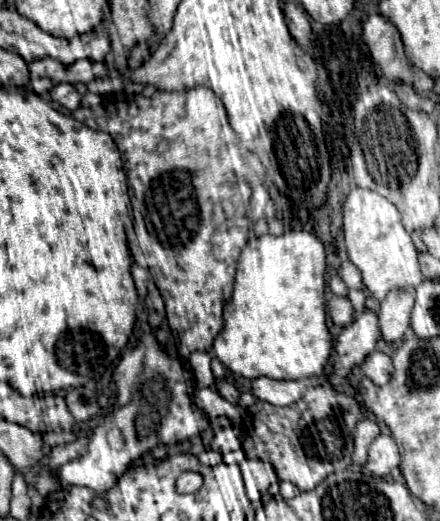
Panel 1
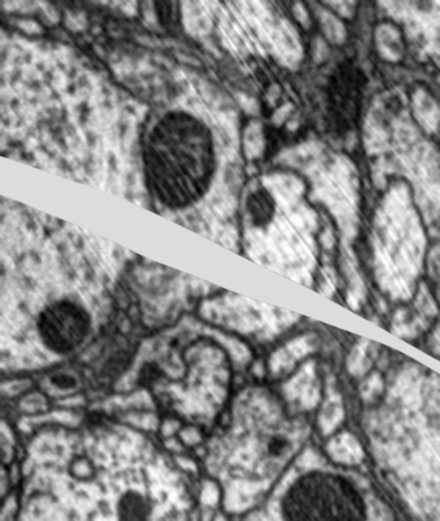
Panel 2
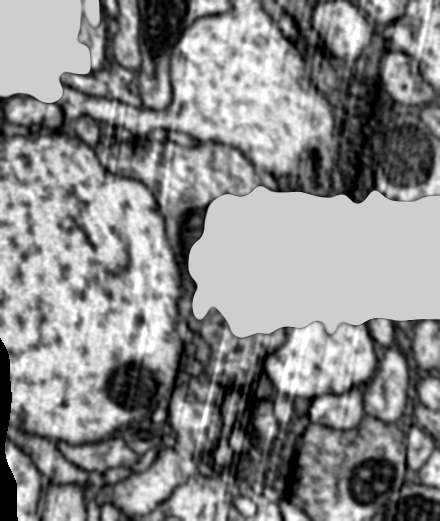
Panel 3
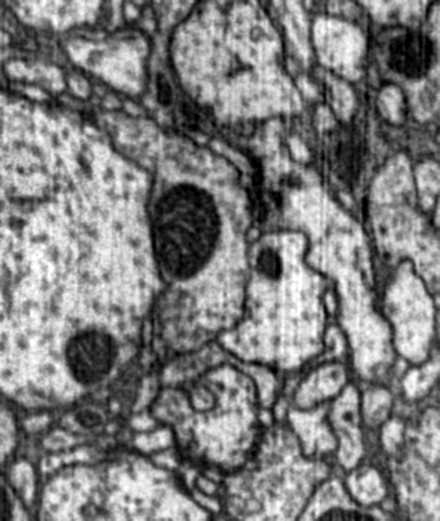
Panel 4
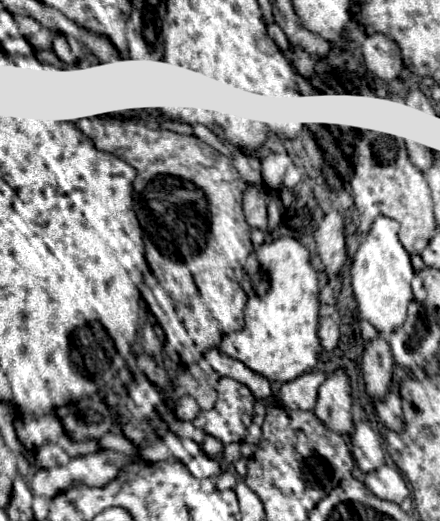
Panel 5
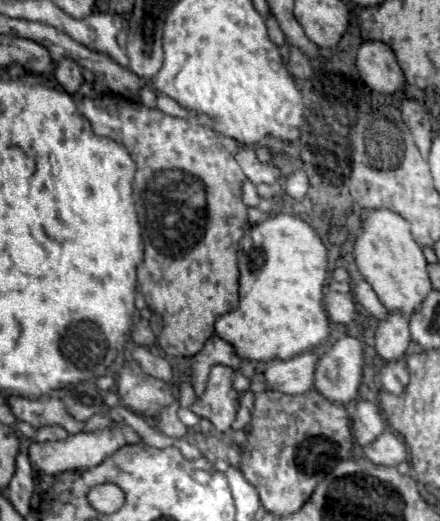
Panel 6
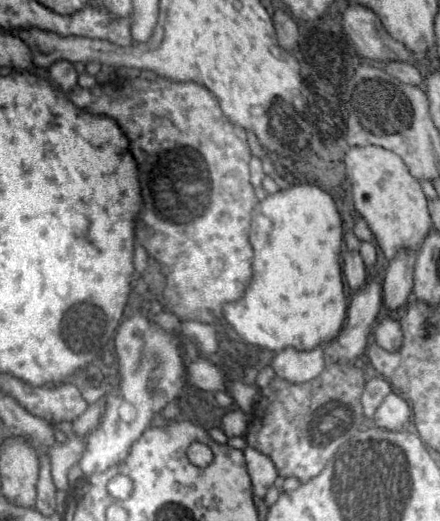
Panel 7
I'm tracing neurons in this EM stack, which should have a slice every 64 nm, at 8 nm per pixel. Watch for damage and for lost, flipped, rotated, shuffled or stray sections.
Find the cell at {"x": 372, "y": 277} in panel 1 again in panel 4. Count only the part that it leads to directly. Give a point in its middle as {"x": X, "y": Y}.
{"x": 406, "y": 305}

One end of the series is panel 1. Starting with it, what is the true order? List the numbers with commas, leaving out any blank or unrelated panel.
1, 7, 3, 6, 5, 2, 4

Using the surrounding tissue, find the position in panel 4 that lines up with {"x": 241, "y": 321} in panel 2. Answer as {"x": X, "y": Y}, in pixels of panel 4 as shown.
{"x": 264, "y": 353}

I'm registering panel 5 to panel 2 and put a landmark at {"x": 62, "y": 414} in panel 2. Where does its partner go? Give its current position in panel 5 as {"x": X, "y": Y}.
{"x": 85, "y": 464}

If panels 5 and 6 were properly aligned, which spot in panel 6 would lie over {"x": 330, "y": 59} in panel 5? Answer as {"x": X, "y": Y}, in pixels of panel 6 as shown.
{"x": 328, "y": 71}

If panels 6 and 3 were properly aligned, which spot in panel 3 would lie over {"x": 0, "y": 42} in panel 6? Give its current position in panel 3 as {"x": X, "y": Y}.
{"x": 17, "y": 104}

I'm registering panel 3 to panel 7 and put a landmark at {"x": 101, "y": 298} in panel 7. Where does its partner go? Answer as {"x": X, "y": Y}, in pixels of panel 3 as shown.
{"x": 150, "y": 363}

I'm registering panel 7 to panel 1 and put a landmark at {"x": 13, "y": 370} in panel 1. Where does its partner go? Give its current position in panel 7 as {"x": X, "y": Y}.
{"x": 22, "y": 358}

